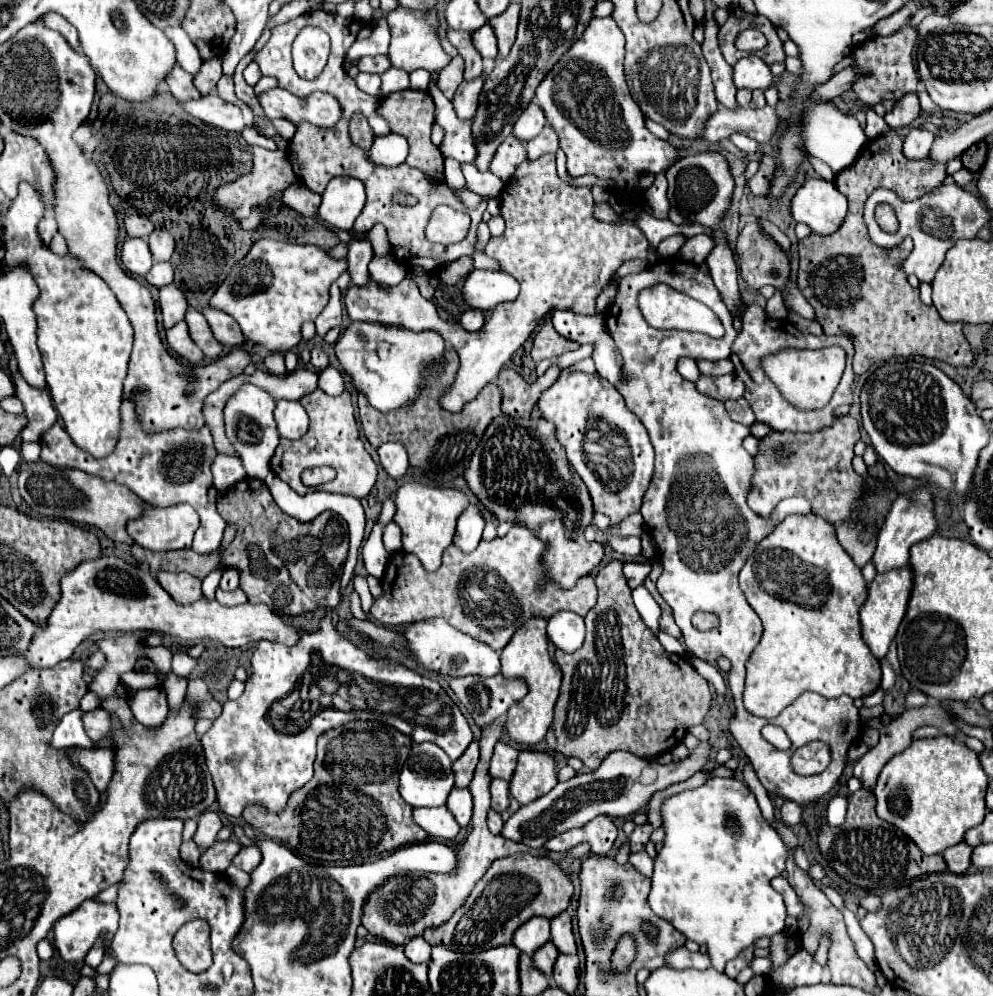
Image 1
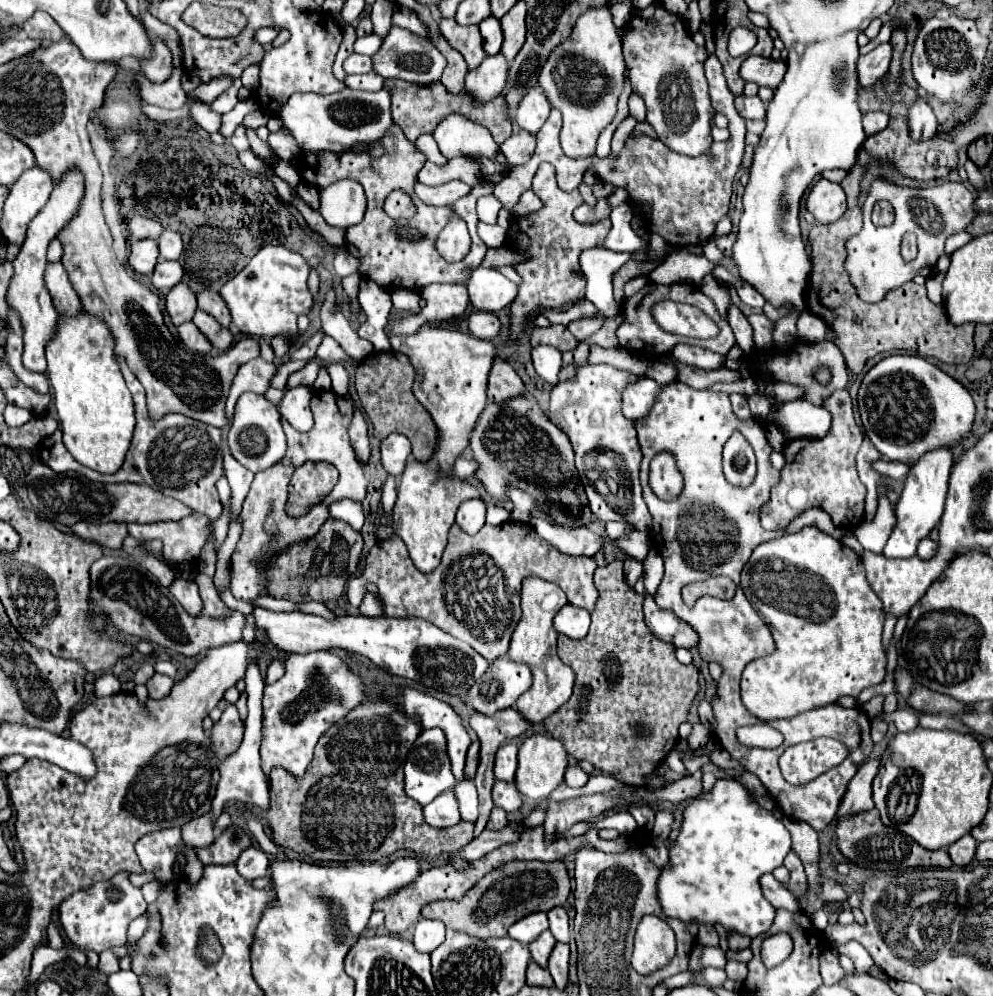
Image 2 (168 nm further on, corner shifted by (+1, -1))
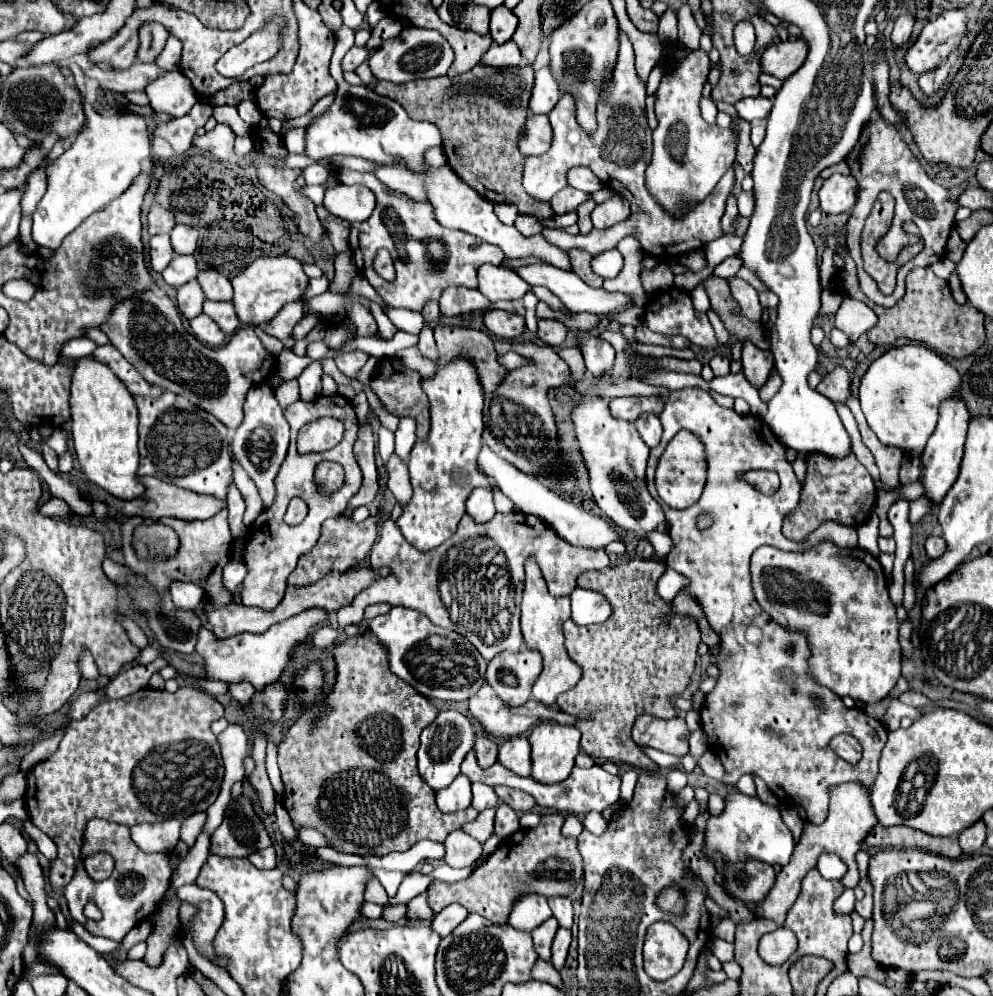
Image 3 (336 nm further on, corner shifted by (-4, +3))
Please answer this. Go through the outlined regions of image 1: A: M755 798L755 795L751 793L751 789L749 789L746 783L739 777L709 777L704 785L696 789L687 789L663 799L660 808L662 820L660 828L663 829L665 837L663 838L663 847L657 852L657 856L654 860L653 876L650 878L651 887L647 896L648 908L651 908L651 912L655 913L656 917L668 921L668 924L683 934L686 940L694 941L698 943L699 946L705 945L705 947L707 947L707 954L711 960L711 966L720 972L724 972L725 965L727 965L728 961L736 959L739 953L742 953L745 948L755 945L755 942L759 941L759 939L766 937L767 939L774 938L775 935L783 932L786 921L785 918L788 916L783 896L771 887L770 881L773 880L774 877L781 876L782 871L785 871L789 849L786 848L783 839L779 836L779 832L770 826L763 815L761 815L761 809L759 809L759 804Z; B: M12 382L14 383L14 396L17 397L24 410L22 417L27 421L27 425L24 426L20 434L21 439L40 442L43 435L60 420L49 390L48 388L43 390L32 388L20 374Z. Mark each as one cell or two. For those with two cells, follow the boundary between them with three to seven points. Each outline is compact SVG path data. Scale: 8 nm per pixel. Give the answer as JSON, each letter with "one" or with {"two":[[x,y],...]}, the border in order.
{"A":"one","B":"one"}

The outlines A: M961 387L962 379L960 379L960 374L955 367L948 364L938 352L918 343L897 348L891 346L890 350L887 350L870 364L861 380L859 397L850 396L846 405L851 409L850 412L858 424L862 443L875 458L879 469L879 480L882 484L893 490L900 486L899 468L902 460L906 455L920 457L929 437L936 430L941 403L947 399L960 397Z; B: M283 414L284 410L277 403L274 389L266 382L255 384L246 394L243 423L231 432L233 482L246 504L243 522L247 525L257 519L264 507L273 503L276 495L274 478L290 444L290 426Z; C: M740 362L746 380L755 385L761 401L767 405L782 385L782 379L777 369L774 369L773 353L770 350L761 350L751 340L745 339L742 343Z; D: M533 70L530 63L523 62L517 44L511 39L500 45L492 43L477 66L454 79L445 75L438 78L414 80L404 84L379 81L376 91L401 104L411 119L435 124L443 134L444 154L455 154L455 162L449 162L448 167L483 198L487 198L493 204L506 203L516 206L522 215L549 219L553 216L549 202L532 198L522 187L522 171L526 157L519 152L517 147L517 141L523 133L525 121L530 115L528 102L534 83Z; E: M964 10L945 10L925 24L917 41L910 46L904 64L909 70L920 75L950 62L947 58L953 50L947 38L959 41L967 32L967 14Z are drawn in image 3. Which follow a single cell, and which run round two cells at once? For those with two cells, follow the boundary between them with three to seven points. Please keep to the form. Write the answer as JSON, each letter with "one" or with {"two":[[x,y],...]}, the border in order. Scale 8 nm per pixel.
{"A":{"two":[[858,398],[860,410],[876,437],[882,443],[899,447],[906,454]]},"B":{"two":[[234,459],[254,482],[263,507]]},"C":{"two":[[773,369],[770,371],[764,384],[757,388]]},"D":{"two":[[480,63],[499,67],[520,66],[524,63]]},"E":"one"}

